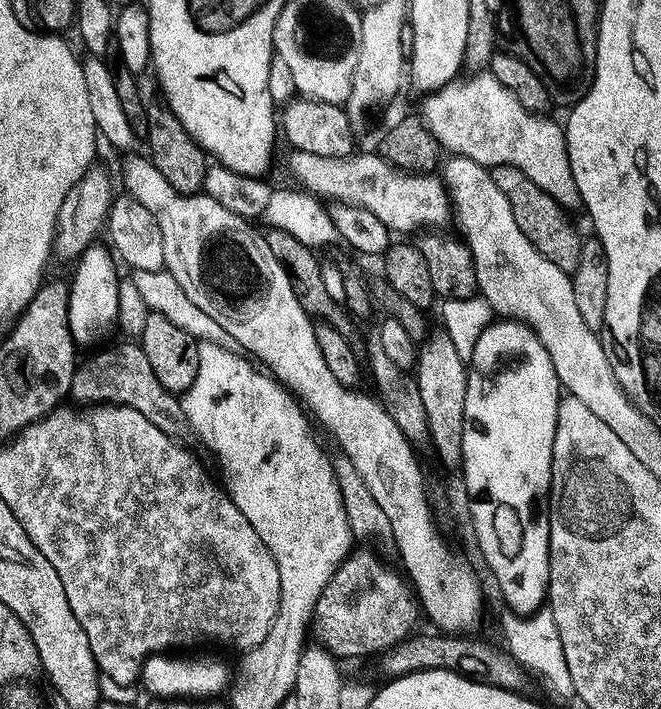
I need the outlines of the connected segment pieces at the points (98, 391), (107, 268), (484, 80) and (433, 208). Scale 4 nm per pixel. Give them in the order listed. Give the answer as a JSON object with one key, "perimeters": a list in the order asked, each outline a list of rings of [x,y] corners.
{"perimeters":[[[[124,342],[117,348],[108,348],[97,356],[92,356],[88,361],[77,367],[72,379],[71,399],[85,400],[88,406],[119,405],[133,408],[154,422],[158,430],[169,434],[176,434],[180,424],[185,423],[184,405],[173,393],[168,392],[158,382],[154,369],[150,367],[150,358],[146,358],[144,349],[136,342]]],[[[100,242],[91,244],[75,261],[74,274],[69,281],[68,291],[68,317],[70,318],[70,332],[72,340],[79,346],[94,346],[106,339],[114,330],[118,328],[118,302],[120,301],[121,285],[114,270],[115,259],[111,251]]],[[[484,70],[479,74],[469,76],[472,76],[469,80],[460,78],[453,80],[450,85],[451,91],[448,88],[439,88],[436,92],[427,93],[421,99],[424,101],[420,104],[419,119],[436,139],[439,147],[445,153],[470,158],[474,162],[483,164],[489,170],[496,168],[499,164],[514,166],[518,170],[522,170],[522,174],[526,174],[526,178],[530,178],[530,182],[534,182],[543,192],[554,197],[561,208],[565,210],[579,209],[581,207],[580,195],[574,186],[574,174],[570,170],[564,128],[561,125],[556,125],[552,120],[544,120],[548,118],[543,115],[527,112],[522,106],[522,102],[518,102],[518,98],[514,98],[514,94],[510,90],[506,90],[506,86],[502,86],[502,82],[493,78],[491,71]]],[[[292,148],[289,153],[288,168],[306,191],[326,196],[330,202],[370,210],[370,214],[393,233],[432,230],[440,226],[436,224],[444,224],[447,220],[449,223],[450,192],[444,187],[443,179],[435,175],[401,171],[383,155],[319,156],[297,148]]]]}

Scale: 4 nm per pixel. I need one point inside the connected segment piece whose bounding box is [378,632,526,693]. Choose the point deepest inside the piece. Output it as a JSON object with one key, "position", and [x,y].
{"position":[461,655]}

